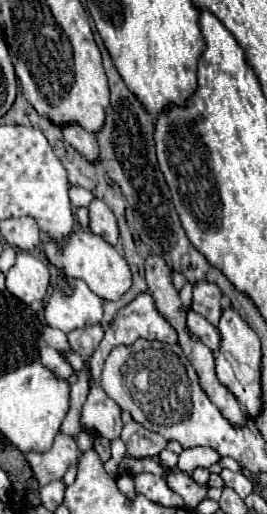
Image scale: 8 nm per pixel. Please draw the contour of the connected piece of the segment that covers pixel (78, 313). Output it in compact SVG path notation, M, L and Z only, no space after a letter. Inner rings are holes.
M69 277L67 283L59 283L55 287L55 293L53 293L49 305L45 307L45 321L51 327L61 329L65 333L87 327L87 325L97 325L97 323L101 323L101 319L103 319L103 299L99 299L95 293L91 293L87 283L81 279Z

